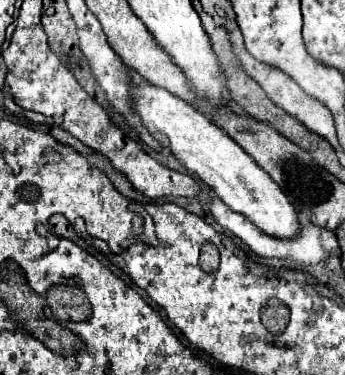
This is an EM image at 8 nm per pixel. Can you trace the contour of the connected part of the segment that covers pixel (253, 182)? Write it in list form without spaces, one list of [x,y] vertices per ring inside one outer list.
[[[140,83],[132,87],[134,107],[142,117],[144,127],[164,145],[170,147],[174,157],[202,179],[232,211],[246,215],[258,229],[278,239],[294,239],[300,223],[296,211],[288,203],[282,189],[270,179],[270,175],[256,165],[256,161],[218,125],[214,125],[206,115],[192,109],[176,95],[154,87],[150,83]]]

